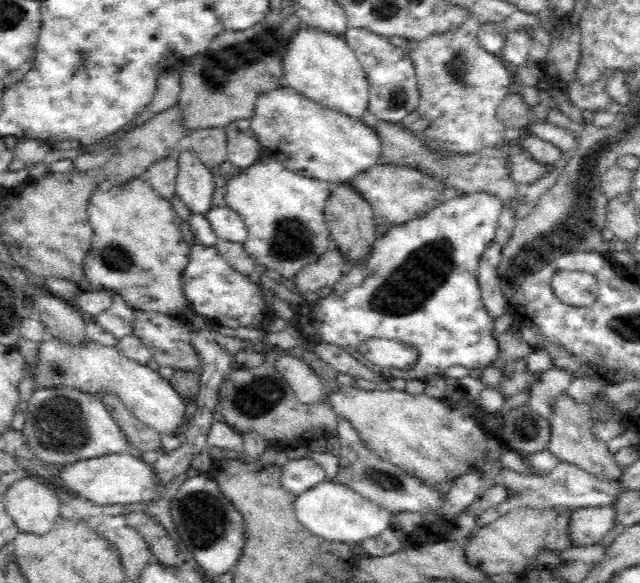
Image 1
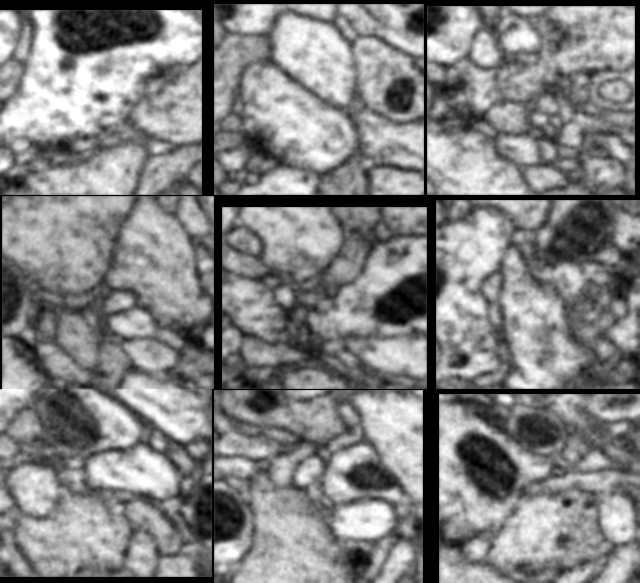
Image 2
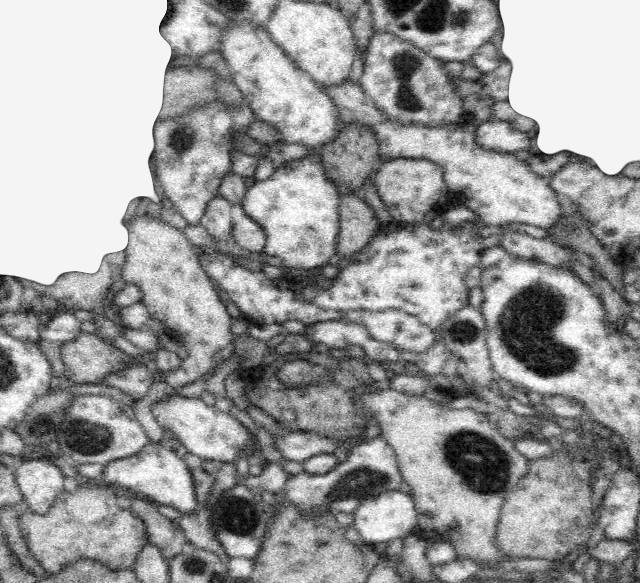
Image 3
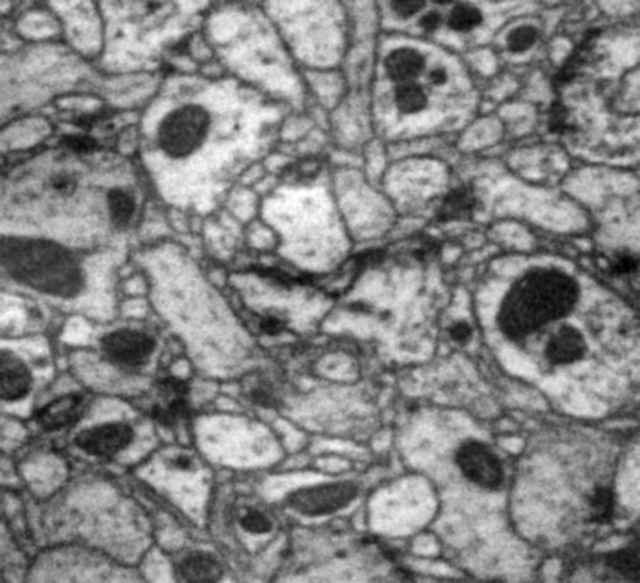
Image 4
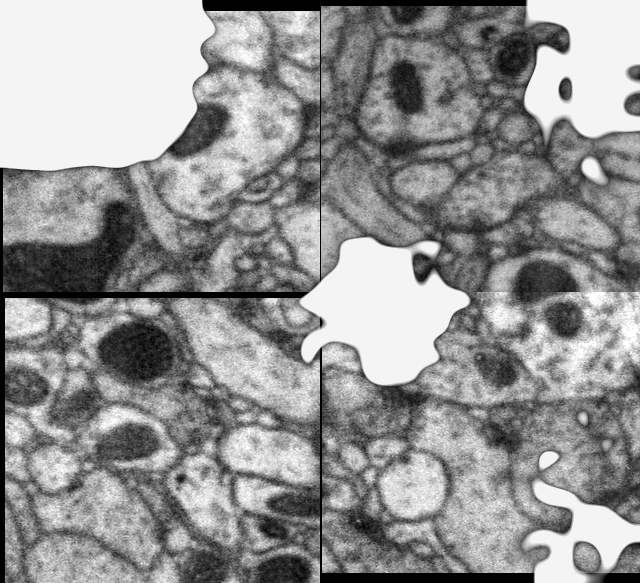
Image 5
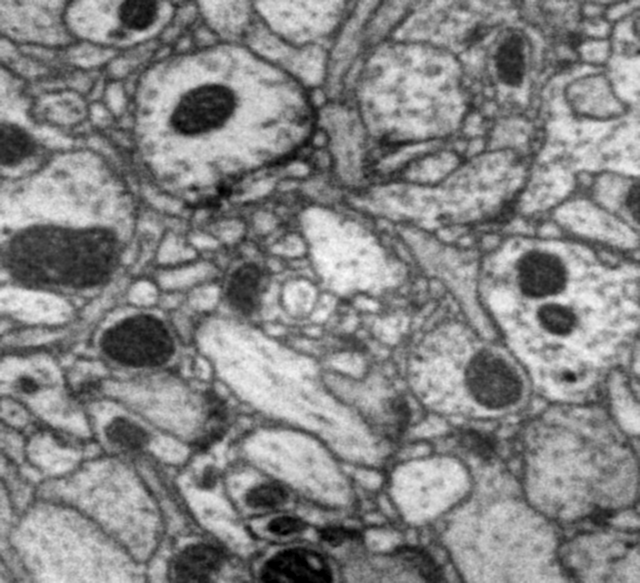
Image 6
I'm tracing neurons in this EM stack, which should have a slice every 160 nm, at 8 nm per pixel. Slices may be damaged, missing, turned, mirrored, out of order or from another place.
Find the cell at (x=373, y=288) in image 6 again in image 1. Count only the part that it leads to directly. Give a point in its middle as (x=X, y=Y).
(x=288, y=230)

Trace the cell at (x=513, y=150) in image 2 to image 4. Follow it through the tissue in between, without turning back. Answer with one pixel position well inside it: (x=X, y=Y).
(x=489, y=130)

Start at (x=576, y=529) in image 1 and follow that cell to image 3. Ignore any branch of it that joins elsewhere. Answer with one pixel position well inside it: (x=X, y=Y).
(x=621, y=504)

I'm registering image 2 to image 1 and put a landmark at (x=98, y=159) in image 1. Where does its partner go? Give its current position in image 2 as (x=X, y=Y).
(x=86, y=168)

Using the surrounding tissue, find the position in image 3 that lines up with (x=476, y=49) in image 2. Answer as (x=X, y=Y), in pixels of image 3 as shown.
(x=481, y=43)

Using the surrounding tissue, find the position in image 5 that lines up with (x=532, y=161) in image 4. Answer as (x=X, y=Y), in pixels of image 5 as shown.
(x=532, y=166)

